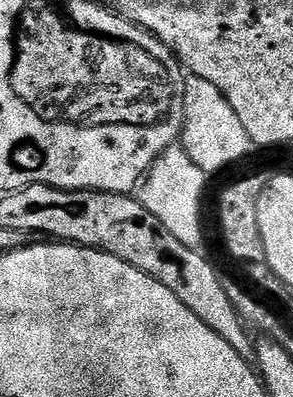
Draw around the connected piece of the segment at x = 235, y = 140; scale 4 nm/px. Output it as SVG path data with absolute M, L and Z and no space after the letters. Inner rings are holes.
M193 74L186 78L182 84L184 123L179 141L191 161L206 175L213 175L243 158L249 149L252 150L253 144L238 115L213 83Z

